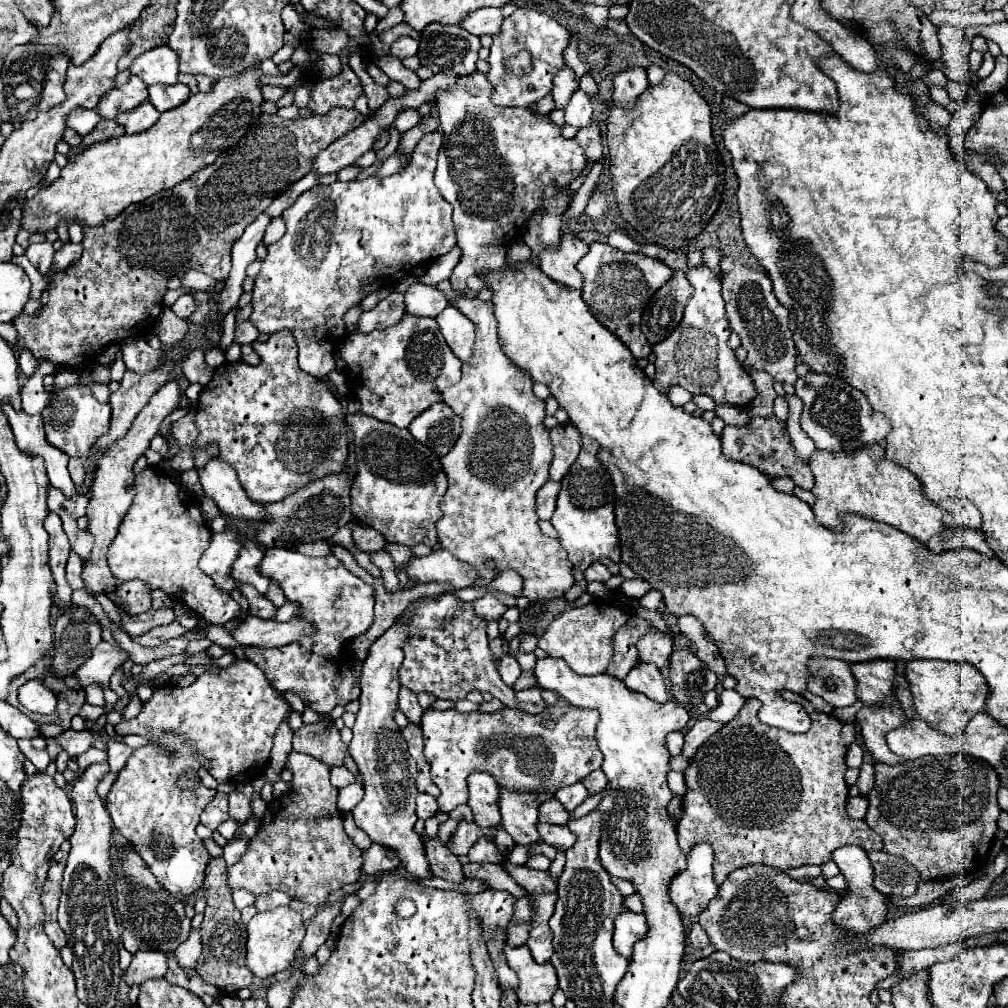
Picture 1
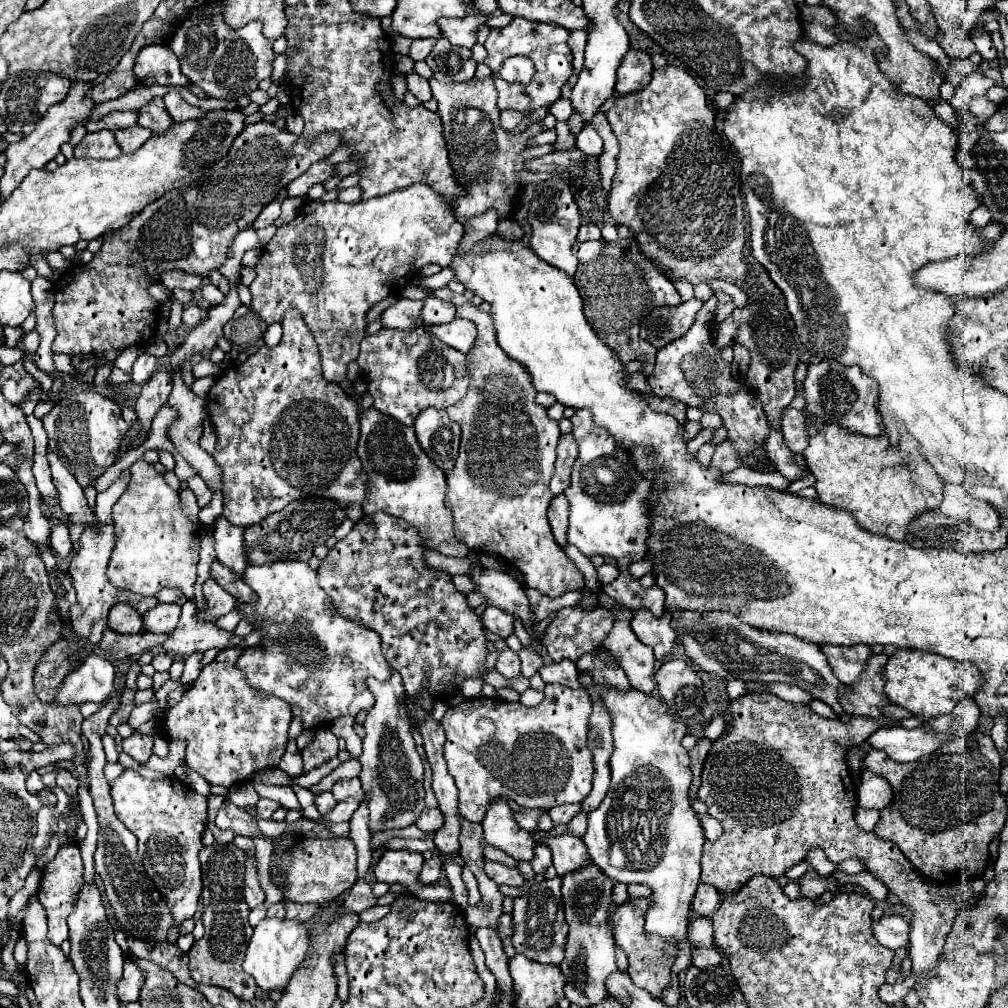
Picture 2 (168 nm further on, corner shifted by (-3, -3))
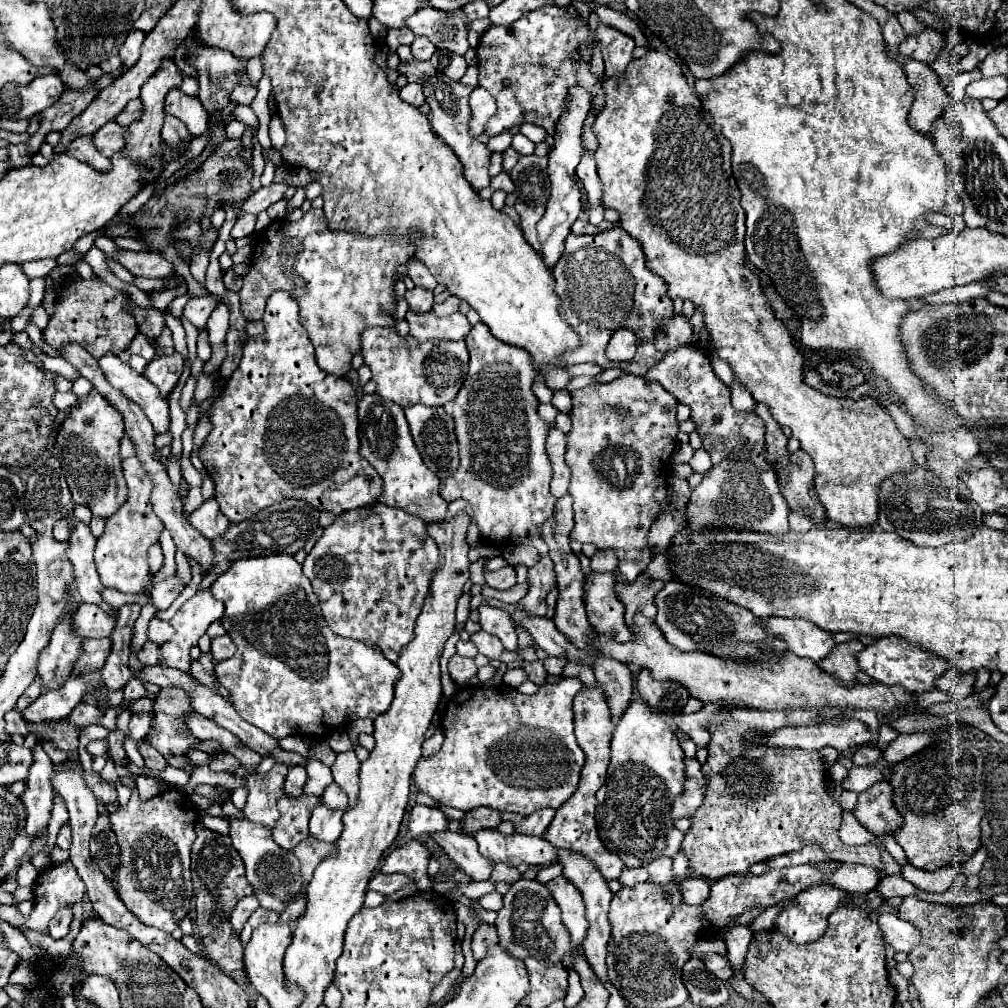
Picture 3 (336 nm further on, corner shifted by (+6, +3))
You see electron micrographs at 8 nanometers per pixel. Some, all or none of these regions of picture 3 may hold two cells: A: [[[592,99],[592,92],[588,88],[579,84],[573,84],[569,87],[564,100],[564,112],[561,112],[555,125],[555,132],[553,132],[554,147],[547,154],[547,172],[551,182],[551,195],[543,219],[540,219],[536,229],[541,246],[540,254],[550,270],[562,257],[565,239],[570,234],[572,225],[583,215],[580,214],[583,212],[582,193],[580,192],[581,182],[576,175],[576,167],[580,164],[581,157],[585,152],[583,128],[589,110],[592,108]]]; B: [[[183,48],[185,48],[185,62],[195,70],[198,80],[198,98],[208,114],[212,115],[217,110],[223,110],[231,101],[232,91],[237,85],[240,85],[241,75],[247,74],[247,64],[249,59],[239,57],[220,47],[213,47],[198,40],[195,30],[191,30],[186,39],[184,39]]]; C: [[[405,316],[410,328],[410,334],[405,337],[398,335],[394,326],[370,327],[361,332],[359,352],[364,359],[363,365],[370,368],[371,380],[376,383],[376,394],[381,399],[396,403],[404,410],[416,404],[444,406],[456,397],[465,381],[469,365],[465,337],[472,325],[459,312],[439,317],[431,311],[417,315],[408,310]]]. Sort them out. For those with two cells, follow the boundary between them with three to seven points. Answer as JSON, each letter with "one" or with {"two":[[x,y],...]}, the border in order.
{"A":"one","B":"one","C":{"two":[[409,334],[419,340],[428,340],[430,338],[464,340]]}}

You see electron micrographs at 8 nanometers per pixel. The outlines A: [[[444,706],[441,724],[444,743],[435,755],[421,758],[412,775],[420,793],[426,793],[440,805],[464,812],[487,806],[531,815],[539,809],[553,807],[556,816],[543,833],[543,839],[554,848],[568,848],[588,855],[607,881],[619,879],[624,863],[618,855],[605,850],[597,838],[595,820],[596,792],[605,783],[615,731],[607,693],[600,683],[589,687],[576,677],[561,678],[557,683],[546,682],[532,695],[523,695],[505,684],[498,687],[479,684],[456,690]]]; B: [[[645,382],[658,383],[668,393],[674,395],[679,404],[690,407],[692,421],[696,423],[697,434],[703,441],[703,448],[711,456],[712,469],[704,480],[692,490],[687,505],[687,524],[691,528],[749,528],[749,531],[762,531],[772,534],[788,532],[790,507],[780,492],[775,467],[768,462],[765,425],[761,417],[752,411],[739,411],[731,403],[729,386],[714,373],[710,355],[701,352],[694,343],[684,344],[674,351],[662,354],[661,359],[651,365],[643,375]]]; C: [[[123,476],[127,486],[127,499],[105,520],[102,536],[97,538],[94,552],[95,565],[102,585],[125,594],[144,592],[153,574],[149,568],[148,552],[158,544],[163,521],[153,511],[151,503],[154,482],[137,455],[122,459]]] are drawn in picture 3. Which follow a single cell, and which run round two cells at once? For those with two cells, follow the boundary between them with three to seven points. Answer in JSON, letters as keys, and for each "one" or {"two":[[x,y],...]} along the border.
{"A":{"two":[[583,684],[572,700],[572,724],[584,762],[575,791],[556,810]]},"B":"one","C":"one"}

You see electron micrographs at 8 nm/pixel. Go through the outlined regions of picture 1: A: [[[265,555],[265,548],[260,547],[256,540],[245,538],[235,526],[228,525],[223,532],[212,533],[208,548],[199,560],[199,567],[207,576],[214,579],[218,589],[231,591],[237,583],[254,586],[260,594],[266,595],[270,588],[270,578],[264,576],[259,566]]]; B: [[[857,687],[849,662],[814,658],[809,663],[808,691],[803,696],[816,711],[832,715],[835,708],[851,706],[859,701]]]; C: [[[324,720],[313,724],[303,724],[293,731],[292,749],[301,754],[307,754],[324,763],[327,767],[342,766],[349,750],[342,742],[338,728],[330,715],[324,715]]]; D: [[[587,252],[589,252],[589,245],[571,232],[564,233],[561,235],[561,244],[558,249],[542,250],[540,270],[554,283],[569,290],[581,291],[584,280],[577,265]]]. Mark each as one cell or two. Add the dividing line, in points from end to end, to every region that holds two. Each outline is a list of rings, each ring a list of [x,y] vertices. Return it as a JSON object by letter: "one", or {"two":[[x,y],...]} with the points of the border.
{"A":{"two":[[241,536],[241,547],[231,565],[230,572],[237,582]]},"B":{"two":[[808,691],[819,695],[835,707]]},"C":"one","D":"one"}

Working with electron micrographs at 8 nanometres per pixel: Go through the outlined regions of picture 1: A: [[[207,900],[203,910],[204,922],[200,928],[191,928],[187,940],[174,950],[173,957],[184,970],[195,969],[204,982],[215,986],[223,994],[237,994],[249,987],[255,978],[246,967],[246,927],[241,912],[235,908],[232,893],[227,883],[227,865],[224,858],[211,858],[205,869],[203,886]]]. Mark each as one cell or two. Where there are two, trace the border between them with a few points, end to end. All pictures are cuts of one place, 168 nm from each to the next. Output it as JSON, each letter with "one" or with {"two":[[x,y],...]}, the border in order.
{"A":{"two":[[200,927],[202,948],[195,968]]}}

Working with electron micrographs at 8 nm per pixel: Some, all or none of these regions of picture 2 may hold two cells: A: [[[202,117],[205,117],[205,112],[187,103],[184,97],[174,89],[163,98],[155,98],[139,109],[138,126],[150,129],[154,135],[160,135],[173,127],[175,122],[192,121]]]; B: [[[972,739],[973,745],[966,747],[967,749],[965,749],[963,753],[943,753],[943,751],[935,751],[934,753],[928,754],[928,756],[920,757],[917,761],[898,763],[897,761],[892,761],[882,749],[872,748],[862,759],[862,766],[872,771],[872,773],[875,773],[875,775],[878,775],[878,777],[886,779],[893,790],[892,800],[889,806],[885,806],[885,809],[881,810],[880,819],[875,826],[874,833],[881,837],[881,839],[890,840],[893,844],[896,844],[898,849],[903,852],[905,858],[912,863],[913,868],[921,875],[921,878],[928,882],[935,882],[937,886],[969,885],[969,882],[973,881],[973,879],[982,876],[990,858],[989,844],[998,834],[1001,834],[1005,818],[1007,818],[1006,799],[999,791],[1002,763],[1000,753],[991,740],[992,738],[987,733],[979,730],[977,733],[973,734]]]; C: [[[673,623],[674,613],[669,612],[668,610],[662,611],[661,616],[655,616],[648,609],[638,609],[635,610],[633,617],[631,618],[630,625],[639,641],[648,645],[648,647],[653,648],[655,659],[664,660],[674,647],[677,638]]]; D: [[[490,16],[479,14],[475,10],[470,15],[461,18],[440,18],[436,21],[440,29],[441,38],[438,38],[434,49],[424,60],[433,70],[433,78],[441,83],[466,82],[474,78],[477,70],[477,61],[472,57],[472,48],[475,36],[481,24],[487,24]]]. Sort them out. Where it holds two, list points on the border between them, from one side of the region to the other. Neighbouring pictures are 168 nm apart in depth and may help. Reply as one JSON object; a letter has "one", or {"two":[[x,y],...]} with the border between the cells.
{"A":{"two":[[163,98],[162,101],[166,111],[176,121]]},"B":"one","C":"one","D":{"two":[[441,38],[444,37],[457,46],[471,49]]}}

